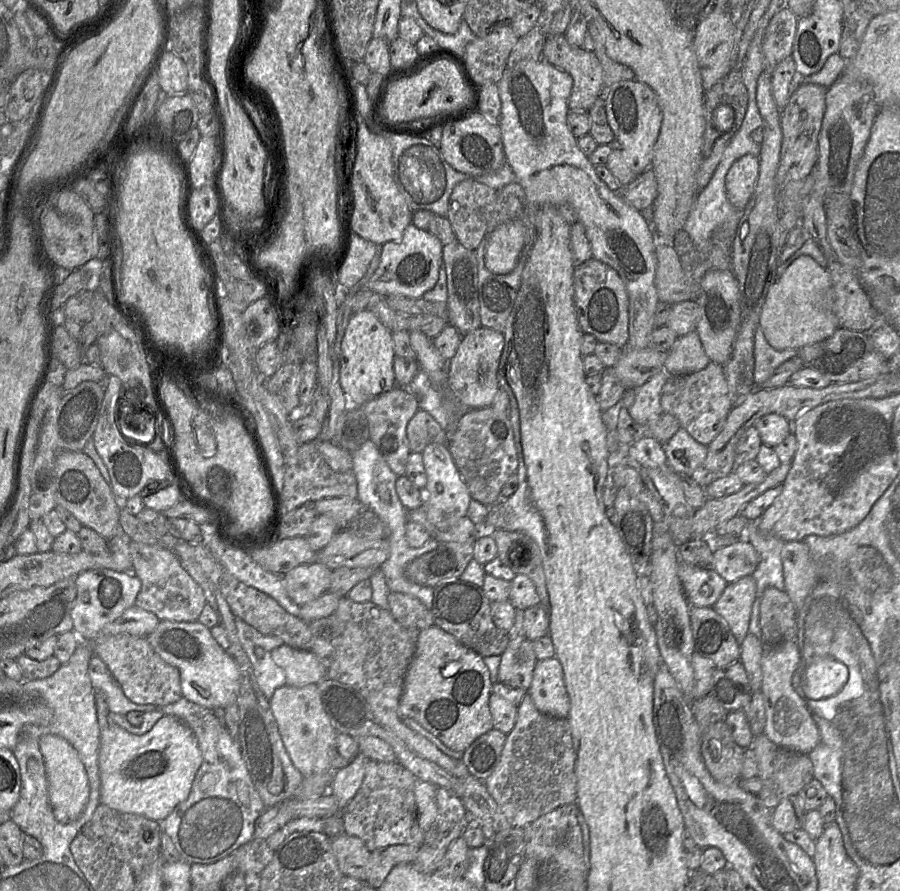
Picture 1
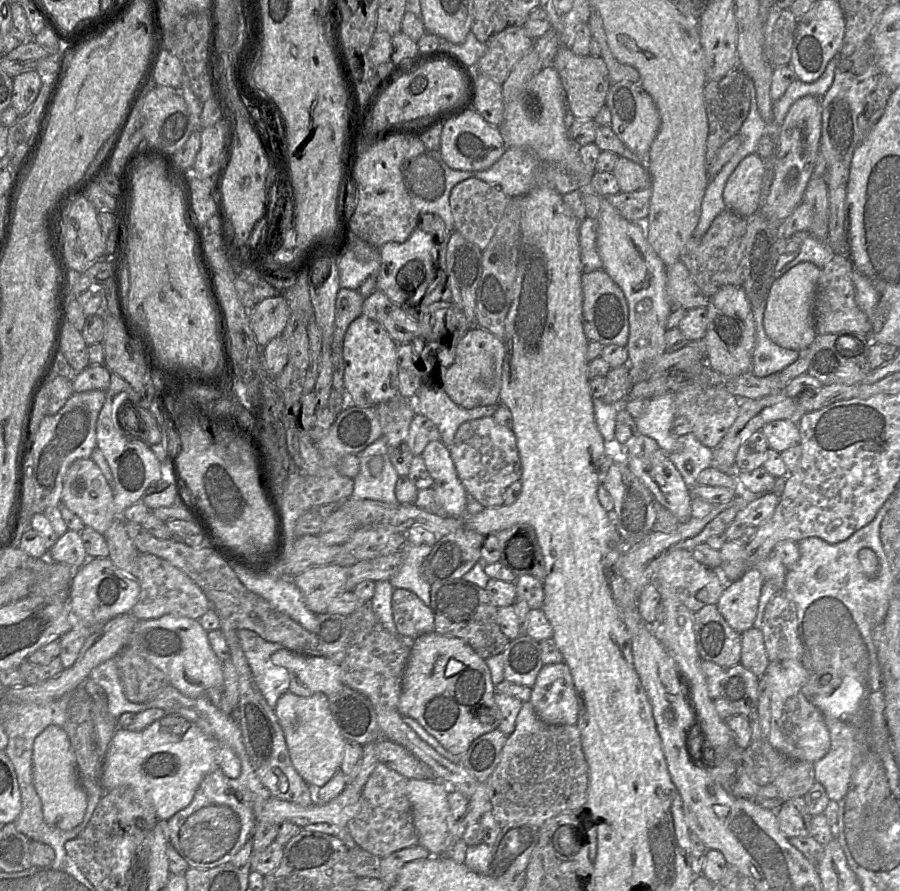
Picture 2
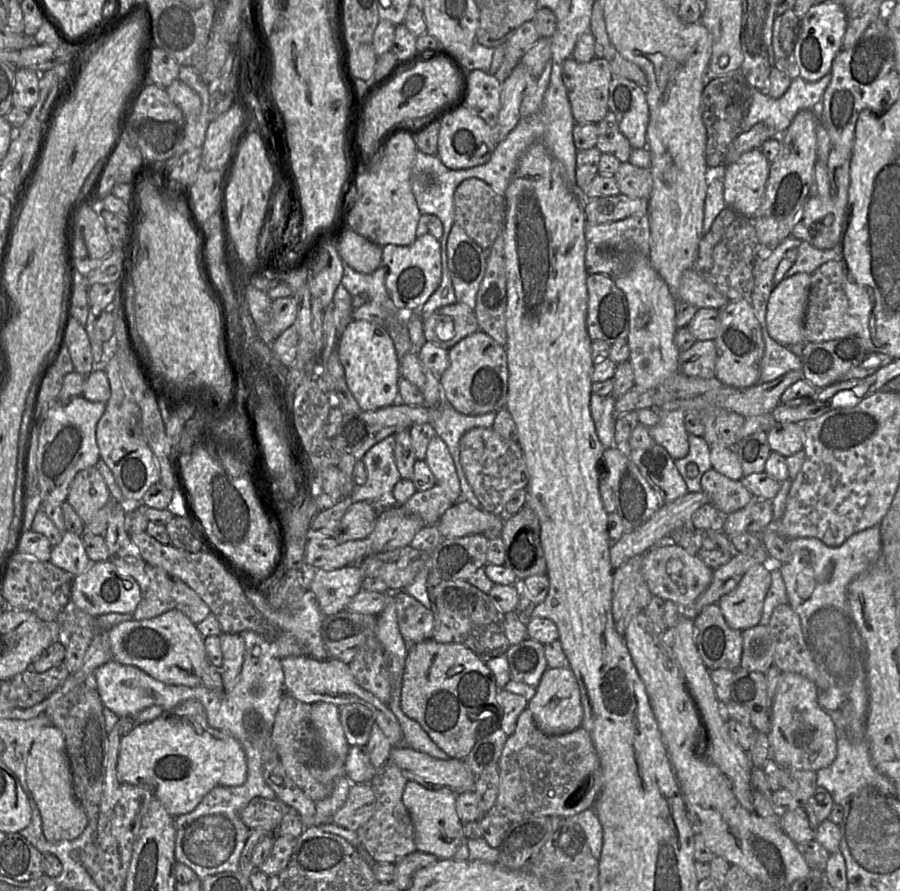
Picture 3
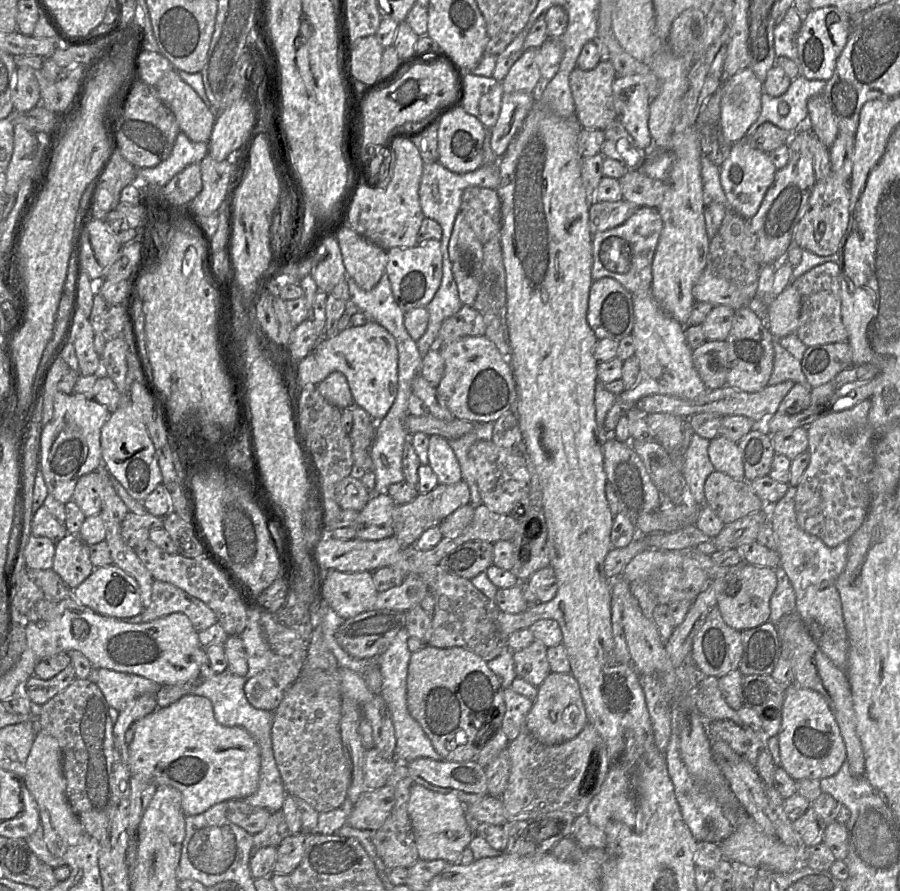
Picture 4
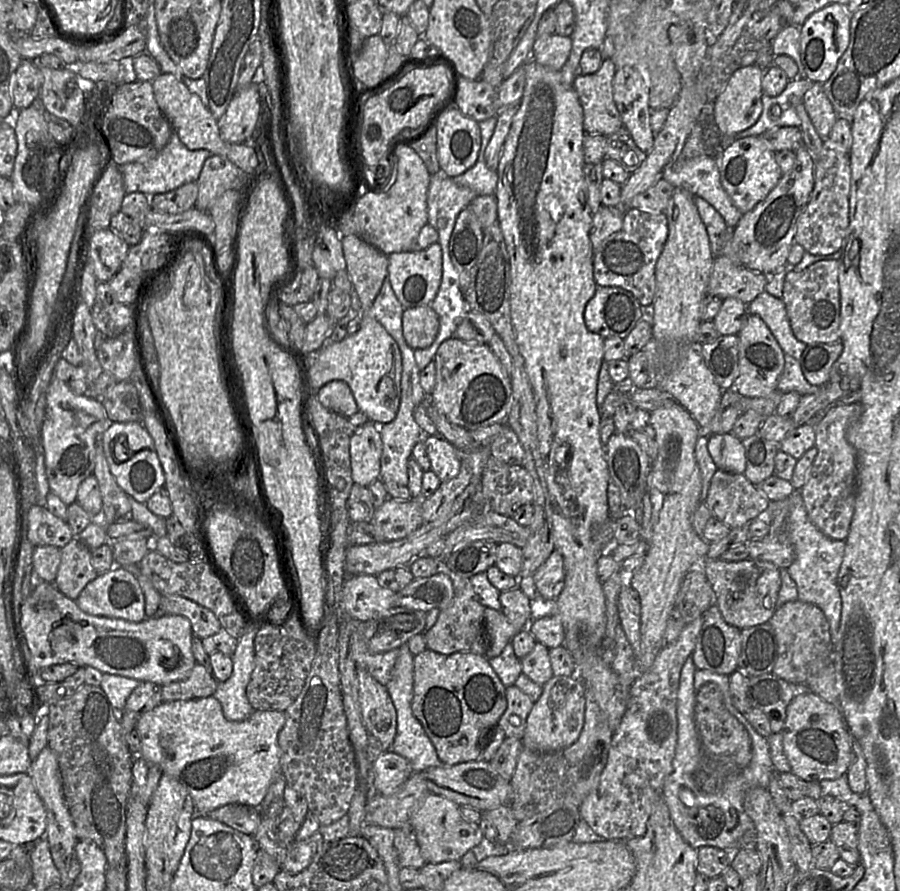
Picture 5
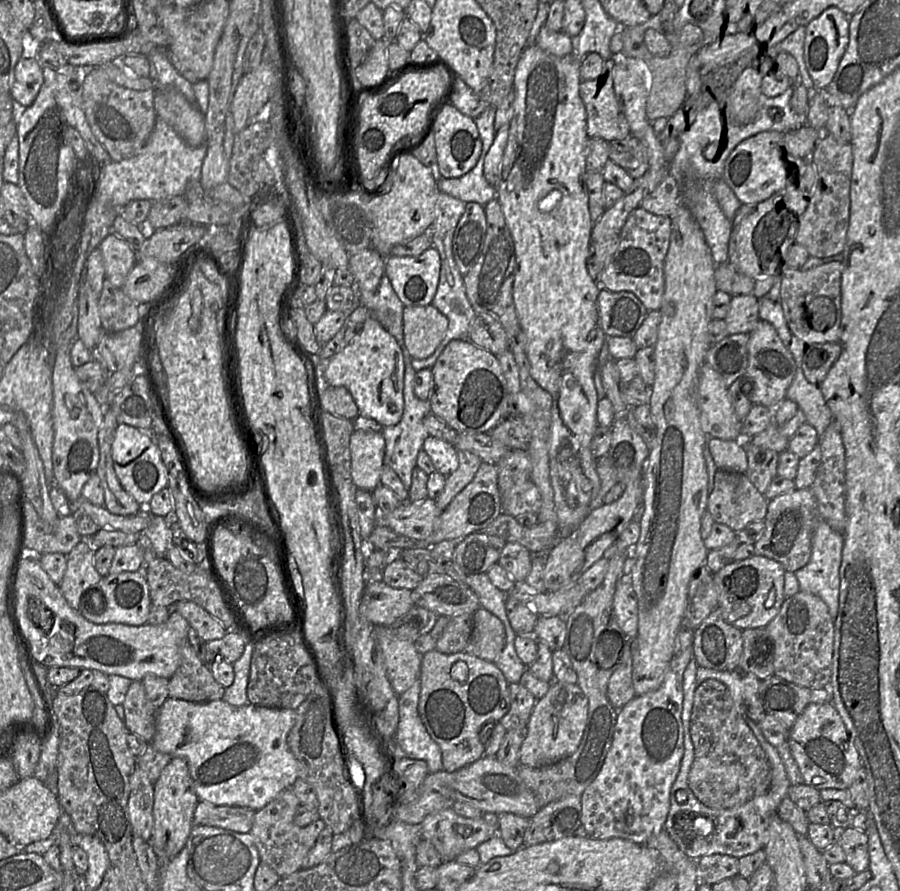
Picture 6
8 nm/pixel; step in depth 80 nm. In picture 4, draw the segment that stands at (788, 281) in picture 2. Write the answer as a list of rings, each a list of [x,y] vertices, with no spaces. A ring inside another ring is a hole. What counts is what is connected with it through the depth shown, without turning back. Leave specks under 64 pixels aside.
[[[790,283],[775,297],[768,308],[769,331],[773,338],[780,339],[795,334],[799,325],[800,295]]]

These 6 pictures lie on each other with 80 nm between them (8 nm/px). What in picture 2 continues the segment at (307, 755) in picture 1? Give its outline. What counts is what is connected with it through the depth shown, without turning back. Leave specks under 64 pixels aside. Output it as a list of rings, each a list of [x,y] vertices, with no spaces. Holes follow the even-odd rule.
[[[286,691],[277,700],[274,712],[295,770],[311,787],[322,787],[340,771],[345,745],[345,740],[330,712],[327,696],[318,692],[310,697],[302,697]]]

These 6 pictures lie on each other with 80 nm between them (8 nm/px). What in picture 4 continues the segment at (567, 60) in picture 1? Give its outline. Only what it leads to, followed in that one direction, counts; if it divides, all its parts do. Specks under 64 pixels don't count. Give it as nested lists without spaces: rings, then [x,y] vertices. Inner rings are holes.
[[[600,61],[592,70],[576,67],[569,83],[575,114],[582,129],[605,130],[615,119],[612,83],[617,77],[612,63]]]

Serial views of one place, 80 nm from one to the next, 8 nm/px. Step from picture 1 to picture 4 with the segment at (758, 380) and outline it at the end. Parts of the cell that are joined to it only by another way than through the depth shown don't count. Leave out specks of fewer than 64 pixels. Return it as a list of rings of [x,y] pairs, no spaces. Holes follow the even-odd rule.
[[[774,338],[773,349],[773,369],[768,381],[768,385],[773,386],[781,382],[790,380],[795,384],[801,384],[811,387],[803,374],[800,360],[791,355]]]

